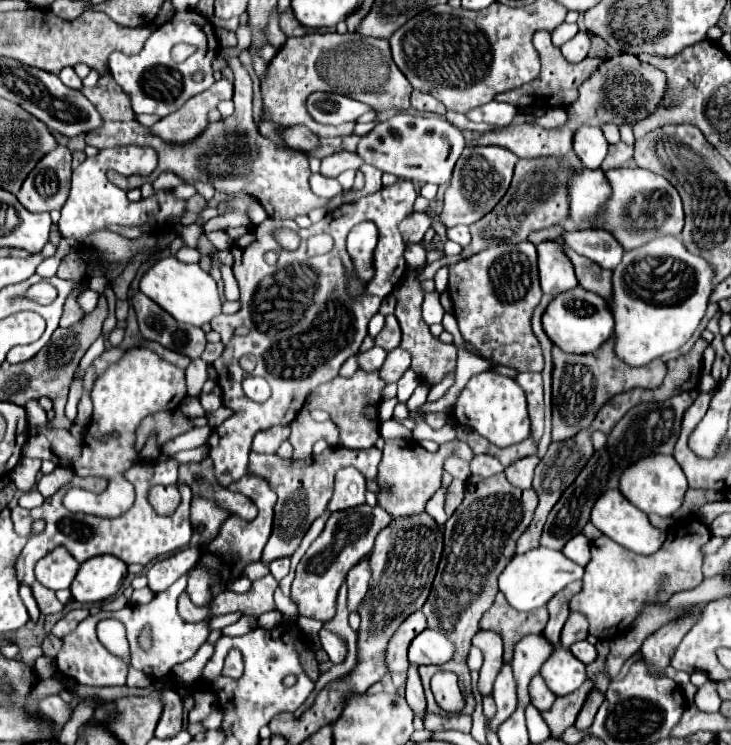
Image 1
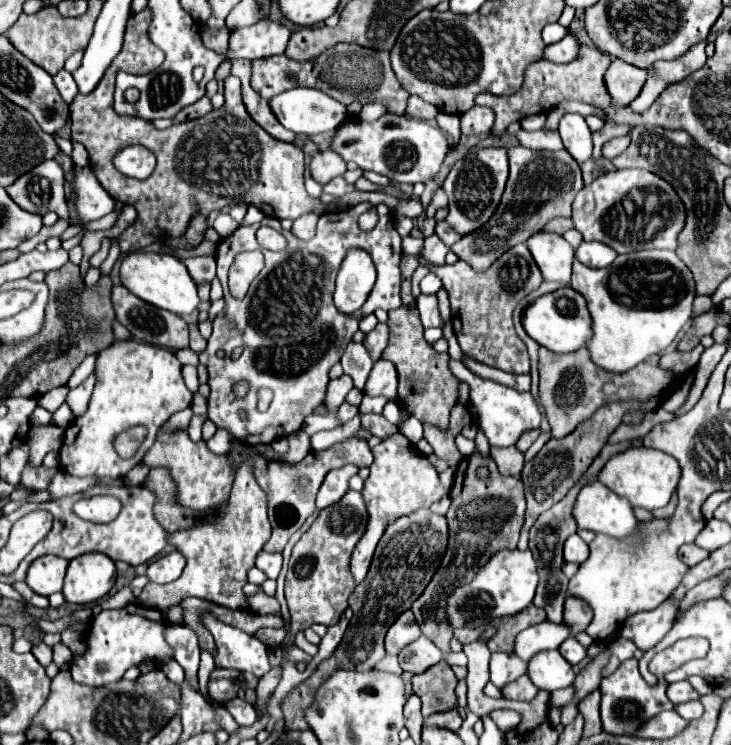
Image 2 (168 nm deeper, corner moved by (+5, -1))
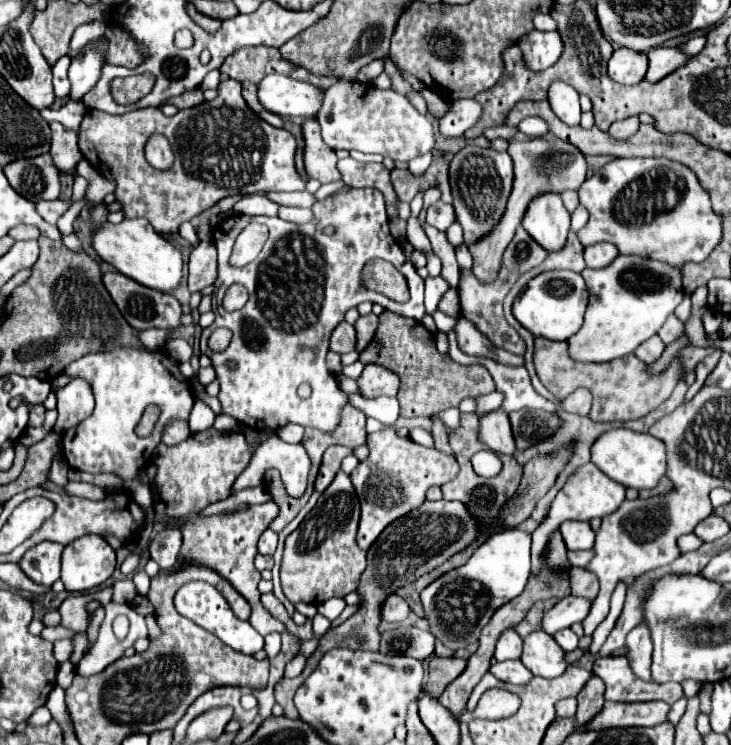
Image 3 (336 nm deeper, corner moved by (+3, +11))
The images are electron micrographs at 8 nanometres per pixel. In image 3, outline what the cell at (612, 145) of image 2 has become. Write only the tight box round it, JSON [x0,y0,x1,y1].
[608,116,640,140]

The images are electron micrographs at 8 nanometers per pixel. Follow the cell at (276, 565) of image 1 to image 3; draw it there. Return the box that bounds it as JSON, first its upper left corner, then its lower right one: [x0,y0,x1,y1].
[258,530,278,556]

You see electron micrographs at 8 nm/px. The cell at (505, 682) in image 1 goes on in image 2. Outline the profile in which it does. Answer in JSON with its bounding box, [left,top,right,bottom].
[490,652,528,688]

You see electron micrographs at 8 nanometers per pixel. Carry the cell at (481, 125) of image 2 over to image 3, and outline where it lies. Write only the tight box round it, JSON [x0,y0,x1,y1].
[440,98,482,138]

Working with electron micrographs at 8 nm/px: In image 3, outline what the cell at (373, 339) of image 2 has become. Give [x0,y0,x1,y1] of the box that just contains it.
[354,314,378,352]

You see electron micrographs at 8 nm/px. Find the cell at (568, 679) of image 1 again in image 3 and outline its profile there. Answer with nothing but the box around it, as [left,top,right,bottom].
[522,630,566,678]

